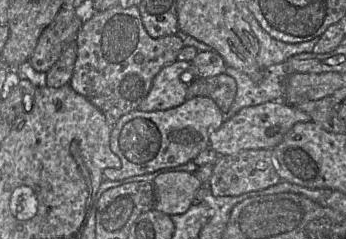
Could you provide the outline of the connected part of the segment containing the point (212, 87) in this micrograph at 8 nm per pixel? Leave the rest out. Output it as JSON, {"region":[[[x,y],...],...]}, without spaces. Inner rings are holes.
{"region":[[[221,73],[210,77],[195,77],[188,86],[186,99],[207,96],[226,114],[234,102],[236,93],[235,79],[227,73]]]}

